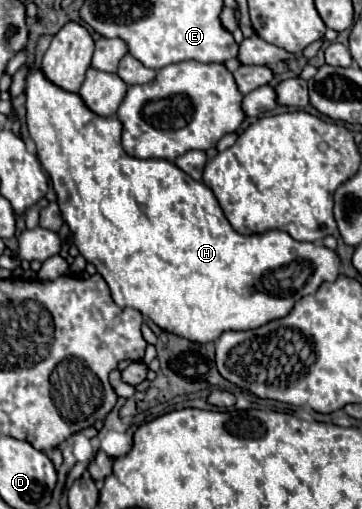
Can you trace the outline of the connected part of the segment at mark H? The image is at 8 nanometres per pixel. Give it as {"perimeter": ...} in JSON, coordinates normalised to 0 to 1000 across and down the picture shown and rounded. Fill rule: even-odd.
{"perimeter":[[[83,132],[72,143],[72,246],[99,281],[110,324],[138,344],[199,477],[287,544],[320,599],[381,607],[442,646],[547,674],[597,670],[619,650],[707,646],[796,619],[818,591],[873,576],[895,552],[923,552],[939,536],[934,501],[890,477],[823,477],[768,450],[702,462],[652,458],[591,379],[558,356],[536,356],[475,316],[359,308],[337,289],[337,242],[320,226],[265,226],[215,183],[149,167],[99,132]],[[829,513],[845,525],[807,536],[807,521]],[[796,525],[807,536],[801,552],[724,548]]]}

